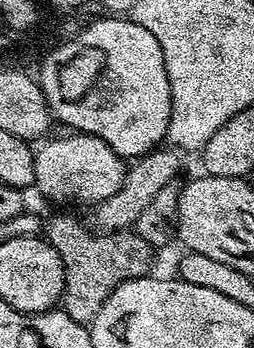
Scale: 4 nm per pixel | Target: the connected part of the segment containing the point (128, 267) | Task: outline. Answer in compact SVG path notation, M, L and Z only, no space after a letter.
M55 215L48 223L46 220L45 238L53 249L57 249L57 253L61 257L61 265L63 266L61 310L69 317L73 317L73 321L90 325L95 322L97 313L101 313L105 301L109 301L109 297L117 288L134 279L148 278L154 272L151 270L155 267L157 251L156 248L149 245L149 241L145 241L145 237L138 235L134 229L100 233L88 226L84 220L83 223L75 215Z

